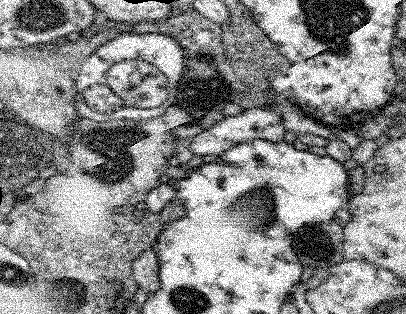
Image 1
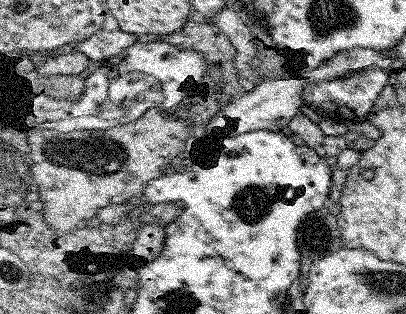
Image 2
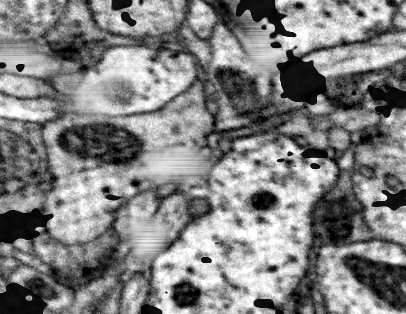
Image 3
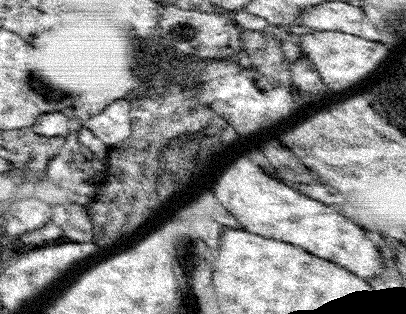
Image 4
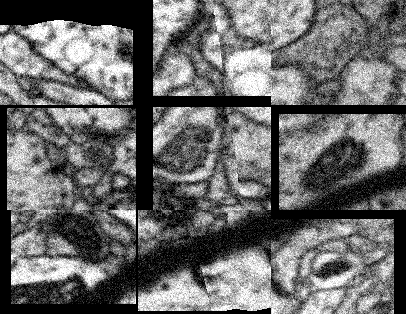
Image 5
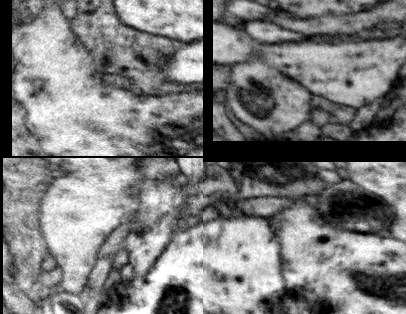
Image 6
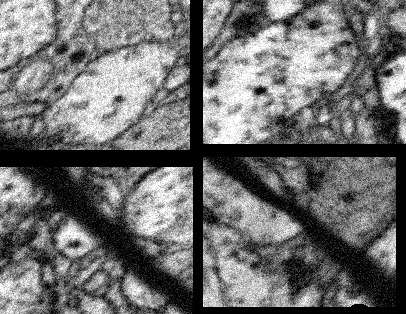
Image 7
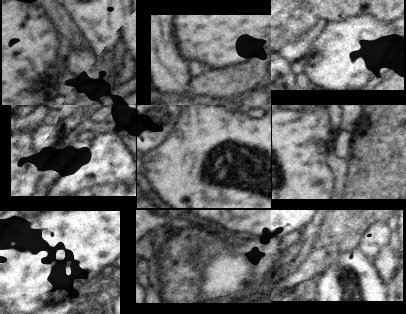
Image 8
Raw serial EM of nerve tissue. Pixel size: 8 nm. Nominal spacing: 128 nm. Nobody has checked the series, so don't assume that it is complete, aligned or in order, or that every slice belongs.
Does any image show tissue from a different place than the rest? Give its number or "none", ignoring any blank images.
4

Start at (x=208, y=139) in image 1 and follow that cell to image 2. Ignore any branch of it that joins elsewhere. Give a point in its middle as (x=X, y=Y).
(x=271, y=104)

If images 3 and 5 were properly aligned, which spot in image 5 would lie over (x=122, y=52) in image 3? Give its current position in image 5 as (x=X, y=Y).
(x=291, y=61)

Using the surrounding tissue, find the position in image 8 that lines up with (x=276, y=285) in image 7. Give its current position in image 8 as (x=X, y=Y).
(x=278, y=272)

